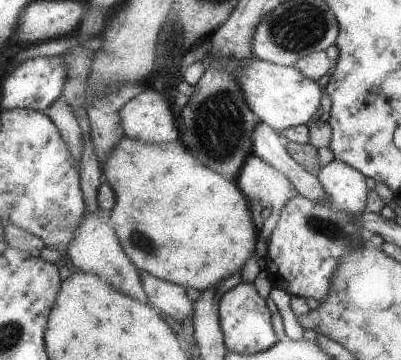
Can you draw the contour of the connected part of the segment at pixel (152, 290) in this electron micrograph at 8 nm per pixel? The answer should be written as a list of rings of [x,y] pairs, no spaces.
[[[147,272],[140,274],[151,305],[158,308],[162,314],[173,318],[178,324],[192,320],[195,317],[195,302],[180,285],[155,277]]]

